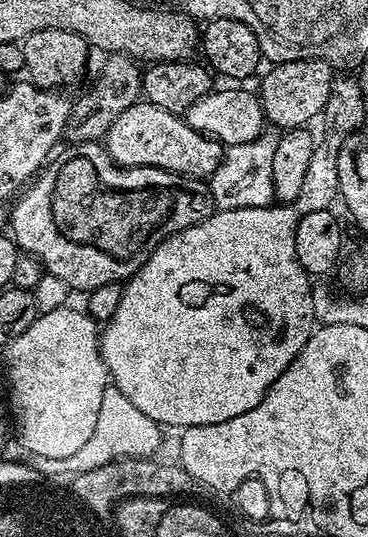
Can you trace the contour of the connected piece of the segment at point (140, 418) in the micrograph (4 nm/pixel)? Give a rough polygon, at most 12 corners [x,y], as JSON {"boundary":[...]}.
{"boundary":[[118,388],[100,398],[96,430],[72,458],[35,456],[45,477],[92,470],[111,456],[144,460],[163,425]]}

